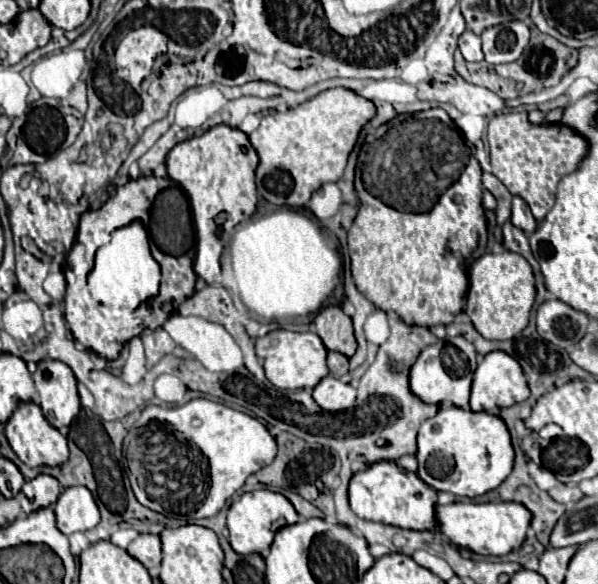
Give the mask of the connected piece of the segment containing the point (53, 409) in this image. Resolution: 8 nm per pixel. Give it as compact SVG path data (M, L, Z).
M45 359L37 363L33 381L45 419L57 429L67 427L81 411L73 371L63 361Z

